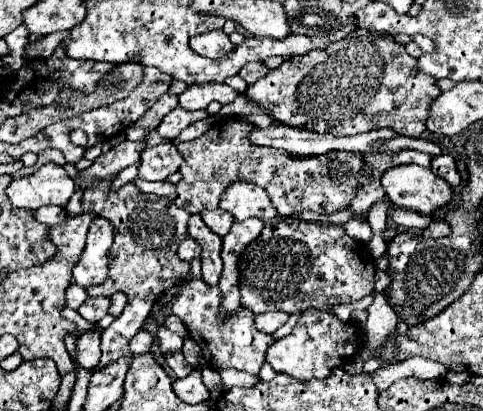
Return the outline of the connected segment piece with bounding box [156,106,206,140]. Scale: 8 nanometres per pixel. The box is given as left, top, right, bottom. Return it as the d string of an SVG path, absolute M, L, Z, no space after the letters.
M176 106L168 116L164 116L164 120L160 122L160 126L156 130L158 130L160 136L164 136L168 140L174 140L184 128L188 128L192 122L202 120L202 118L206 118L205 109L188 111Z

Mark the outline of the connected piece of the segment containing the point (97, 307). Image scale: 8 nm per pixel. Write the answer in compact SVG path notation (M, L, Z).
M90 298L76 312L88 322L98 322L98 320L102 320L106 316L108 306L110 306L110 298Z

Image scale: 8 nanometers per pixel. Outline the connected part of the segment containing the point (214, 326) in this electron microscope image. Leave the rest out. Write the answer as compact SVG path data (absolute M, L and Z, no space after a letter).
M190 280L188 284L184 284L172 296L170 302L172 314L176 314L188 328L192 328L190 338L202 348L202 356L212 368L218 370L236 368L258 376L260 366L264 364L266 358L266 350L274 342L274 338L270 334L262 334L256 330L254 316L246 308L240 308L236 316L232 316L230 320L220 320L216 318L218 306L220 306L220 290L204 284L202 280Z

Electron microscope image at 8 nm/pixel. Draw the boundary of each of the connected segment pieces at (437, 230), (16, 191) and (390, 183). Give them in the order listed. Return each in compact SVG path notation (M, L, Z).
M438 220L438 222L432 222L424 232L422 232L422 236L424 238L444 238L444 236L448 236L452 230L450 230L450 224L448 222L444 222L444 220Z
M46 164L34 174L14 180L6 188L6 194L16 208L38 210L40 206L48 204L66 206L70 196L74 194L74 180L62 166Z
M400 166L390 168L382 176L384 190L388 198L398 208L408 208L420 214L432 214L438 208L444 208L452 202L454 190L452 186L420 166Z

